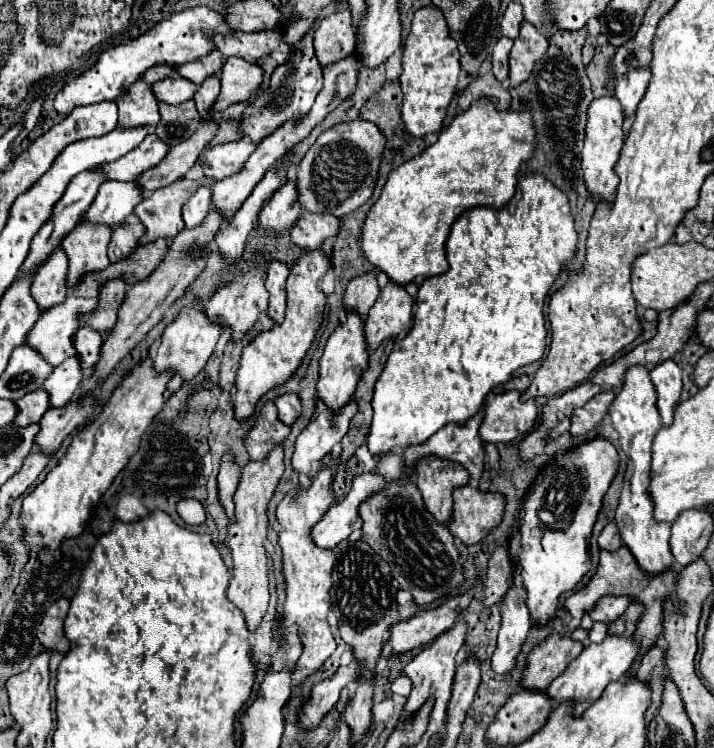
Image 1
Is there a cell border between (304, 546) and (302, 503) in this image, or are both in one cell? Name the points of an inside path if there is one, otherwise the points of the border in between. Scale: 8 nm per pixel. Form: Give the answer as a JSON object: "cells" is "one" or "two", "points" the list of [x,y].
{"cells":"one","points":[[303,531]]}

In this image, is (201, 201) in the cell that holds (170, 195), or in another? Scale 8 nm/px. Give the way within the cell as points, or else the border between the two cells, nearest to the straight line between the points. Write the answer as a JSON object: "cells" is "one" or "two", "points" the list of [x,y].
{"cells":"two","points":[[186,227],[182,217],[182,209],[185,205],[185,202],[187,202],[189,196],[199,186],[211,186]]}

